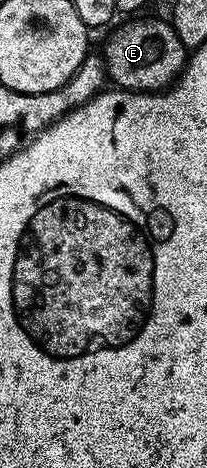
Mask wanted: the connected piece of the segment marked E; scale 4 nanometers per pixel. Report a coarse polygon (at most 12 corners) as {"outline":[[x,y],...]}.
{"outline":[[166,18],[120,22],[101,50],[125,91],[161,91],[188,47]]}

